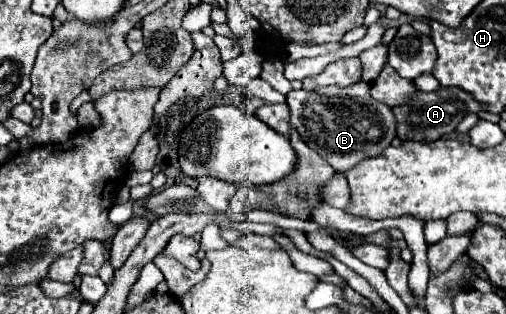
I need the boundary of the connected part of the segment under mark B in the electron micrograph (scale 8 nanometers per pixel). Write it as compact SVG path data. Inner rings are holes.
M365 80L349 88L327 86L313 92L291 90L287 94L287 106L291 108L291 126L301 134L303 142L321 154L339 174L365 158L381 154L397 136L397 122L391 108L383 102L373 102L371 82Z

